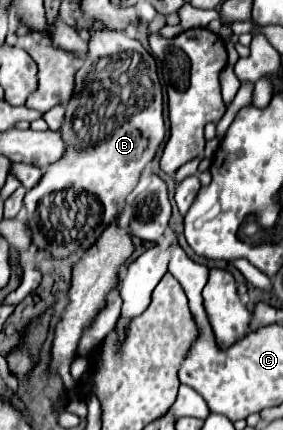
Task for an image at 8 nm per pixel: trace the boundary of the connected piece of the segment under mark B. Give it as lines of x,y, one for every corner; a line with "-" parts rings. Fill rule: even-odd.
94,29
88,33
86,61
76,73
74,95
68,101
58,133
66,143
66,155
46,167
38,185
26,193
24,209
32,245
38,251
48,251
50,257
70,257
78,247
92,247
102,231
122,213
126,197
136,187
144,165
154,159
166,135
156,61
140,41
110,29

